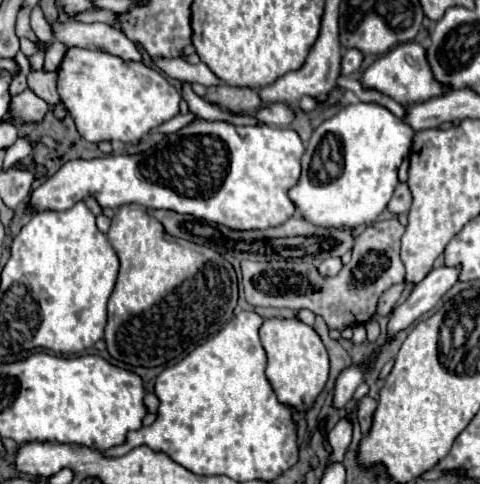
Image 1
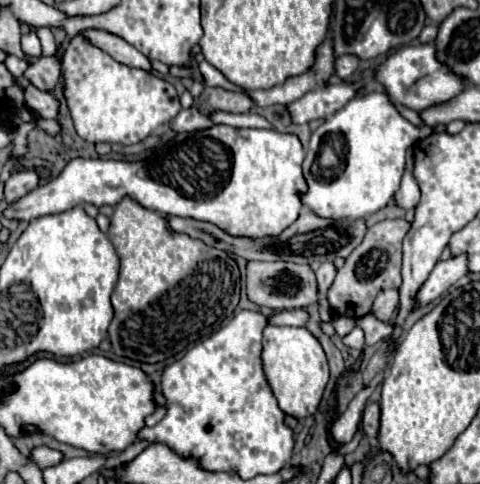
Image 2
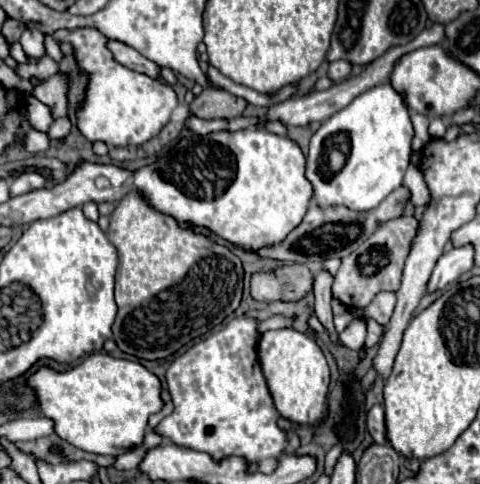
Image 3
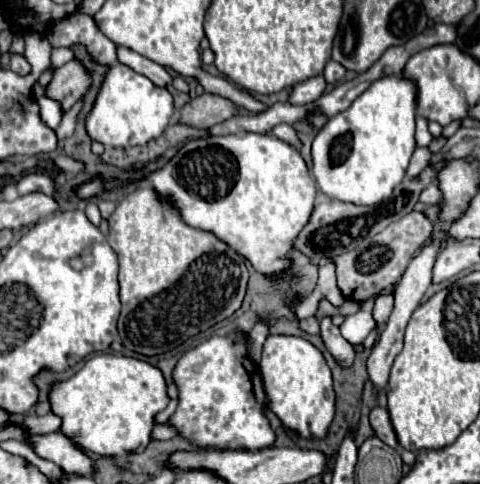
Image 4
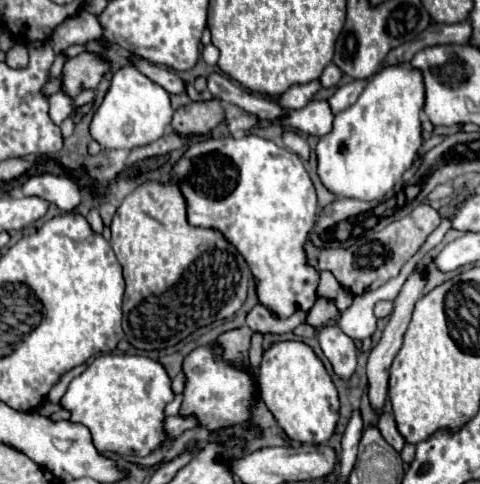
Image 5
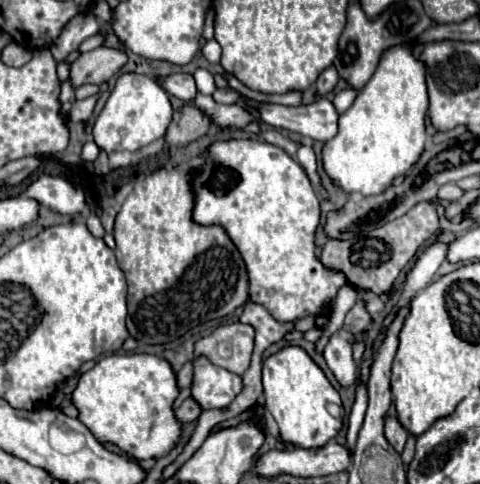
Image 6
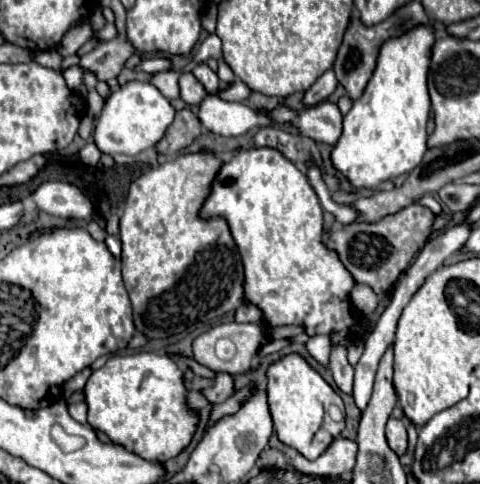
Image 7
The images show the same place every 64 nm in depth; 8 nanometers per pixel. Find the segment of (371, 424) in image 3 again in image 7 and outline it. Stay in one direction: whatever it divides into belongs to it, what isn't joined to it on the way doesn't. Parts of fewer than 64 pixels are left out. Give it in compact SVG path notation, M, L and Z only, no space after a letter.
M390 418L388 424L386 424L386 440L388 440L388 446L398 454L406 454L408 450L408 436L406 436L406 426L402 420L394 420Z

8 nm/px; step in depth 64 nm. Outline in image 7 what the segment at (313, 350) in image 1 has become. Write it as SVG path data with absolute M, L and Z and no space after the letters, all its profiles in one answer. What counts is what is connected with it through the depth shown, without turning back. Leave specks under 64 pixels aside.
M288 354L282 360L274 362L268 368L266 388L268 388L270 414L280 442L298 450L304 458L316 460L344 430L344 424L334 422L328 414L330 406L334 404L338 408L344 408L342 398L328 386L328 382L314 368L310 368L310 364L302 356Z

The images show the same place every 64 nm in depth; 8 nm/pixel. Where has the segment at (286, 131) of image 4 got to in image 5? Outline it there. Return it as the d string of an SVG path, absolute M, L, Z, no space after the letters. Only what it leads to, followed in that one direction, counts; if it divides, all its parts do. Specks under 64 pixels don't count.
M286 132L286 134L282 136L282 140L284 140L284 144L286 144L294 154L298 154L304 162L310 160L310 146L308 146L308 142L306 142L300 134L296 134L296 132Z

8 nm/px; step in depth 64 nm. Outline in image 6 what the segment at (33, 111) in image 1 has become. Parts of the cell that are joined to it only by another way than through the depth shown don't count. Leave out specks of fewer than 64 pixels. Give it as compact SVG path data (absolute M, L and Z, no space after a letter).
M100 46L96 50L80 54L80 58L72 62L70 80L72 80L74 86L86 84L86 82L90 82L90 84L104 84L126 62L128 62L128 56L126 56L124 50Z

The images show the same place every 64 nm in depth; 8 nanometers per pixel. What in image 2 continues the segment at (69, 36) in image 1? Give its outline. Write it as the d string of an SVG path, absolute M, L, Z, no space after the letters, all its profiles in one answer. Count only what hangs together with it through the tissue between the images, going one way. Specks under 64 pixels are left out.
M84 30L84 36L92 44L96 44L104 52L108 52L120 64L152 72L150 60L142 52L138 52L134 46L130 46L126 40L122 40L120 36L114 36L114 34L108 34L108 32L100 32L100 30Z

